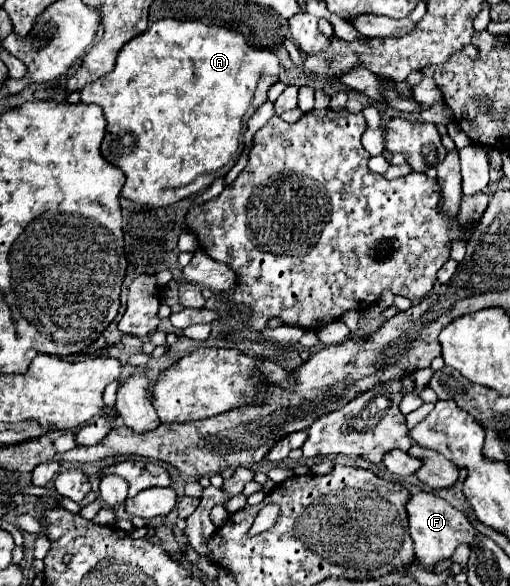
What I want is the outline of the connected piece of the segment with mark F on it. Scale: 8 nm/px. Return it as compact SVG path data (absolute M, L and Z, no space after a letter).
M426 491L412 495L412 499L408 501L408 527L414 539L416 561L420 563L422 569L434 569L434 565L442 561L450 561L458 545L462 543L472 545L476 543L478 537L478 529L470 523L470 519L462 511L452 507L442 497Z

